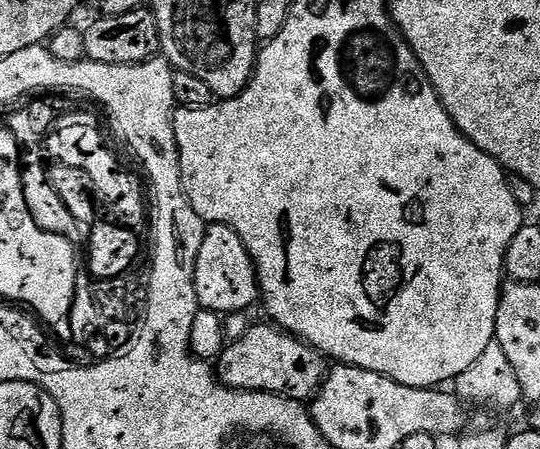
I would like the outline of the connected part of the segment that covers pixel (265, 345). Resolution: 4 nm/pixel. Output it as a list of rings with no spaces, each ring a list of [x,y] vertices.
[[[270,323],[253,325],[248,329],[241,344],[229,344],[220,354],[218,362],[219,380],[232,391],[280,394],[283,397],[306,403],[315,398],[330,371],[329,360],[320,350],[305,344],[300,338],[293,337],[292,334],[285,333],[284,330]]]

